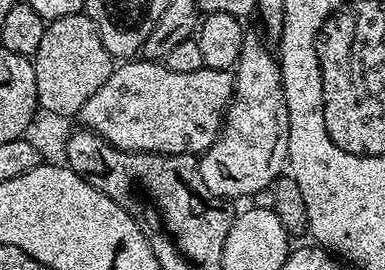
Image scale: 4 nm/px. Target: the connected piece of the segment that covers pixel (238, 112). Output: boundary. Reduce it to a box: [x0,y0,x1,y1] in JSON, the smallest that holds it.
[199,43,289,196]

